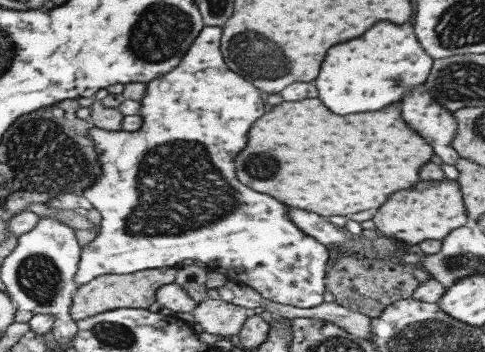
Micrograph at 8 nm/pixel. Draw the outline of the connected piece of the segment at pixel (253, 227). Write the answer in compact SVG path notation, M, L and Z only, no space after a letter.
M206 26L199 33L194 44L191 45L187 56L183 58L181 64L173 72L147 83L147 94L141 101L141 108L138 111L138 114L143 117L143 126L137 131L91 128L91 139L95 139L95 147L99 151L99 161L103 163L103 174L97 178L97 182L93 186L89 186L85 190L84 195L102 215L102 227L99 237L87 247L82 248L82 260L76 275L76 282L79 288L81 288L81 285L86 285L105 274L134 274L150 269L179 268L184 266L185 260L192 260L204 263L208 270L223 274L230 281L243 283L254 288L265 298L279 304L287 304L287 306L295 306L297 308L313 308L323 303L323 292L325 292L323 276L326 276L325 266L327 266L327 260L329 260L327 246L319 244L315 238L305 235L299 229L296 222L292 221L288 204L269 196L269 194L259 194L257 190L251 190L251 187L245 186L235 174L238 168L237 158L241 150L247 148L247 144L249 144L249 136L253 124L267 110L265 110L266 101L261 98L262 92L260 88L243 78L243 75L239 74L238 71L231 70L231 67L227 64L226 57L222 51L223 35L223 27Z

